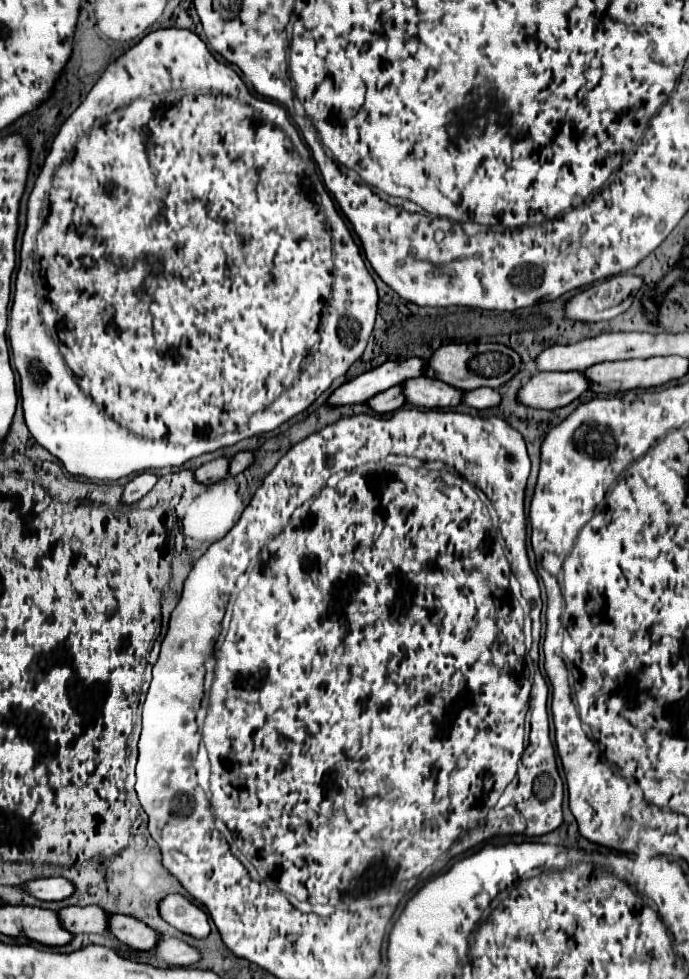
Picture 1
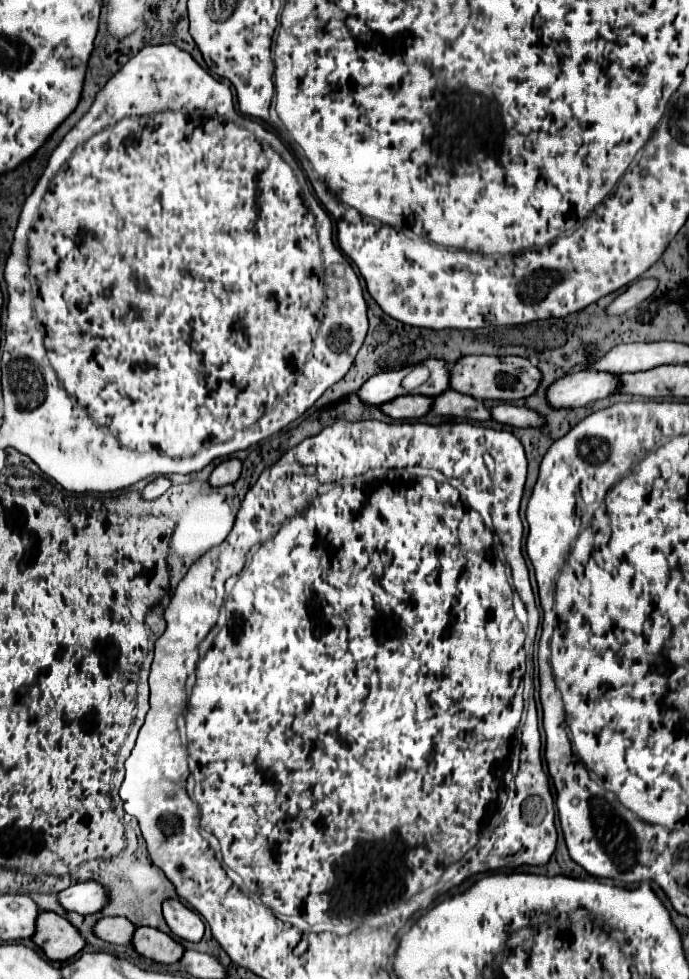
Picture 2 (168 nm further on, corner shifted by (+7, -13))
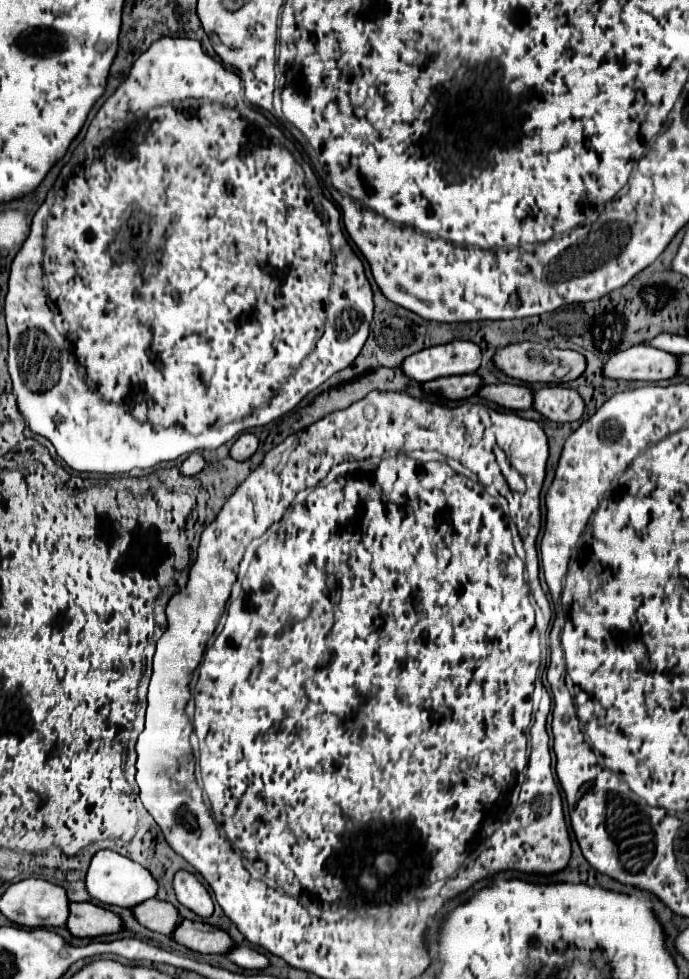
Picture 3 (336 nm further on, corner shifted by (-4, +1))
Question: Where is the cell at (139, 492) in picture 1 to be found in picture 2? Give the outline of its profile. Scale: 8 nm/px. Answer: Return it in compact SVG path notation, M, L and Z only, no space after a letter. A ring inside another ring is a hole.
M157 478L157 480L153 480L151 484L145 486L143 496L145 496L147 500L155 500L155 498L163 496L169 488L171 488L171 480L169 480L169 478Z

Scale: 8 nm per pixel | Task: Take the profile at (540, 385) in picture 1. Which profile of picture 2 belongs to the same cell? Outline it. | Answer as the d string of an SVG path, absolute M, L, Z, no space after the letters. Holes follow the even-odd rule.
M597 370L573 372L557 380L547 390L547 398L553 408L587 406L589 402L615 394L619 390L619 382L621 378L617 374L607 374Z

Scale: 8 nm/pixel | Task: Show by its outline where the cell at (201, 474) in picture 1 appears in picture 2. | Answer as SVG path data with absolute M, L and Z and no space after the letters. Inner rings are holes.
M239 458L223 460L223 462L213 470L213 474L211 474L211 478L209 478L211 486L217 488L217 486L233 484L233 482L239 478L239 474L241 474L241 466L243 466L243 462L241 462Z

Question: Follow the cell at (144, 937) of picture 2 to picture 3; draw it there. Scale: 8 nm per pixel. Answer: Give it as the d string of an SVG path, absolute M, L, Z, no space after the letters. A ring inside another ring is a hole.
M182 920L174 928L172 940L202 954L224 954L226 948L234 946L232 938L224 930L218 930L216 926L210 926L206 922L190 920Z

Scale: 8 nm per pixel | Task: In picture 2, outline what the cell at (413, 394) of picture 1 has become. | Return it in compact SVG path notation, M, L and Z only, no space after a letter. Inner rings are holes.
M447 390L447 392L439 394L435 398L433 412L441 414L441 416L457 416L457 418L477 420L477 422L491 420L491 410L483 402L479 402L467 394L459 394L455 390Z

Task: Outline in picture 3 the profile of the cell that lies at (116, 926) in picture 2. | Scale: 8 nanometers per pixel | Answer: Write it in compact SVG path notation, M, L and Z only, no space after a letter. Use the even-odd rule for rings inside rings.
M150 898L144 904L132 906L130 910L134 918L138 920L138 924L160 934L170 934L180 920L180 914L172 904L156 900L156 898Z

